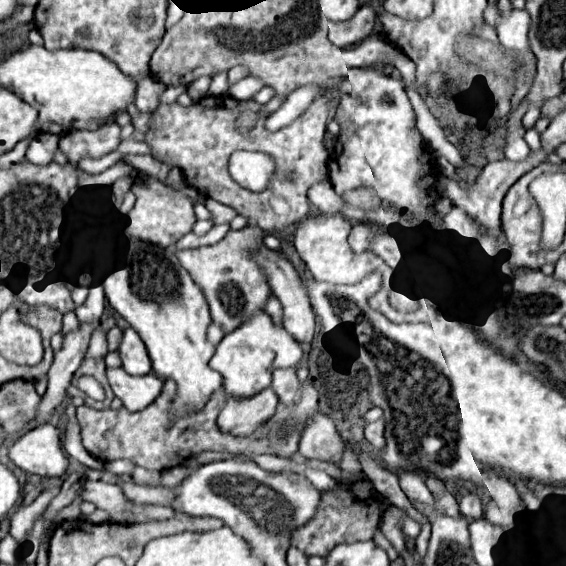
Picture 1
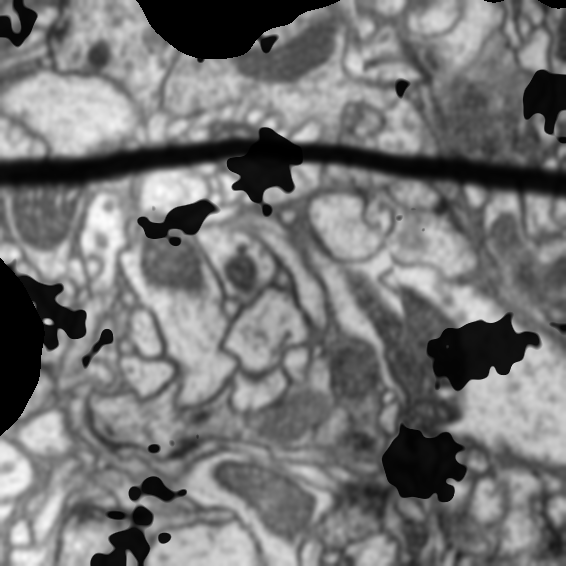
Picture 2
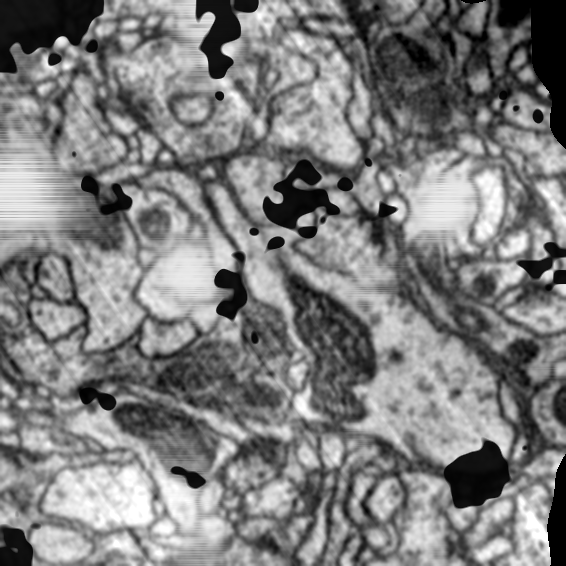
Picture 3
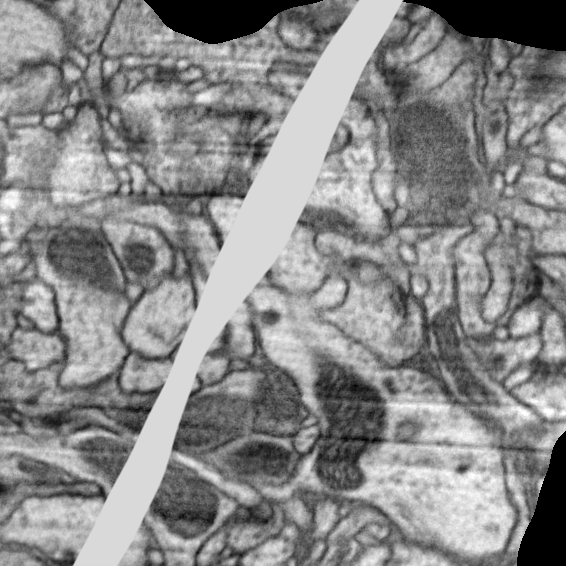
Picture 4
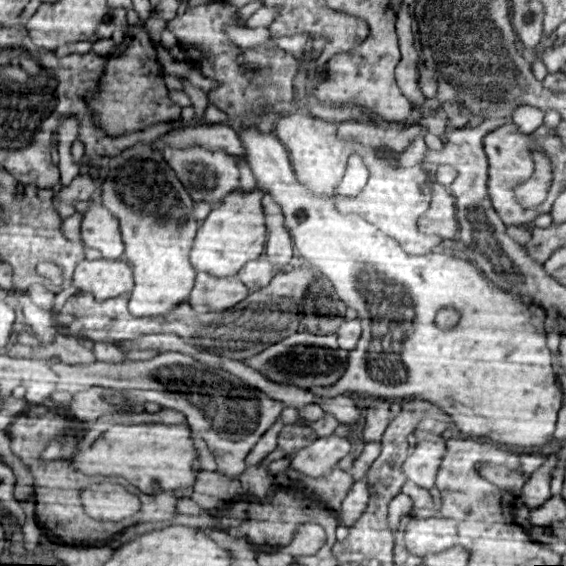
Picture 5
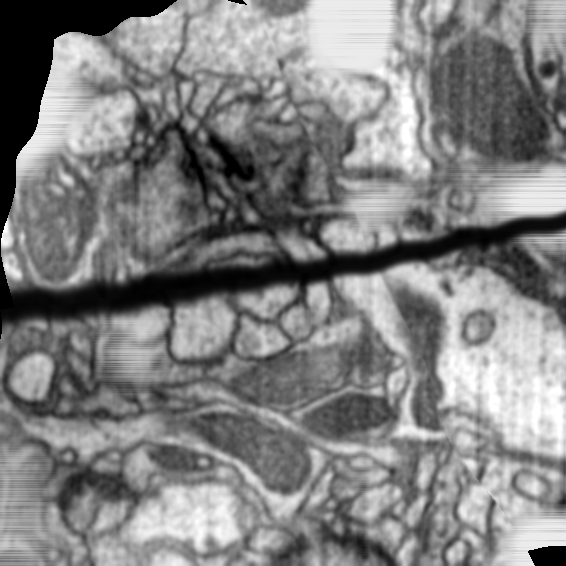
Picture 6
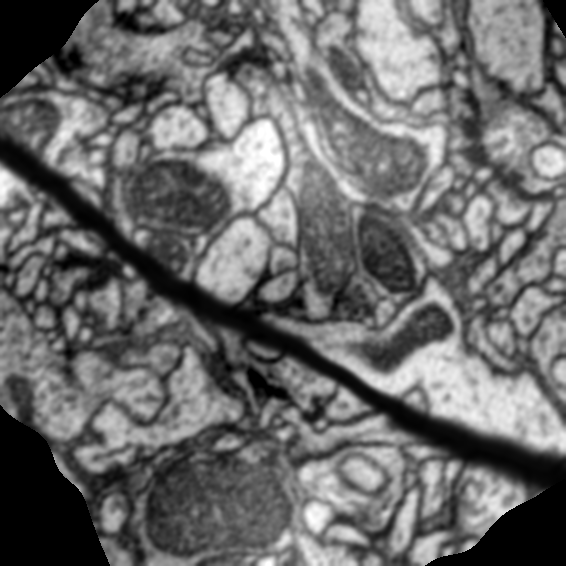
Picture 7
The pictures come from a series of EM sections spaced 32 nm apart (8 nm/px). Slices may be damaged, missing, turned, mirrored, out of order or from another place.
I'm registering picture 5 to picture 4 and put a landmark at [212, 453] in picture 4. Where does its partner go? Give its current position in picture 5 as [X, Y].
[259, 357]

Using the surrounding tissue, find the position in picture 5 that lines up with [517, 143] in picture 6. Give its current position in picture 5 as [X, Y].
[493, 89]

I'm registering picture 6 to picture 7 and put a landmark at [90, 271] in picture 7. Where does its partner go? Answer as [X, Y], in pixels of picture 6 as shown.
[236, 149]

